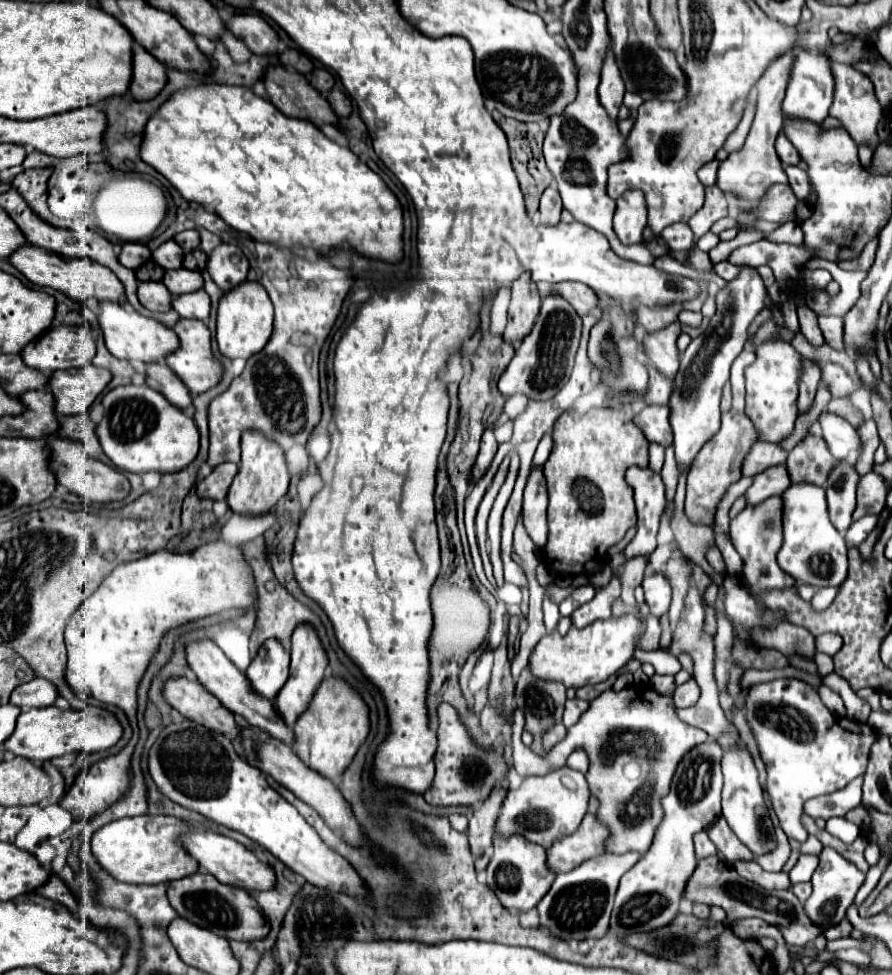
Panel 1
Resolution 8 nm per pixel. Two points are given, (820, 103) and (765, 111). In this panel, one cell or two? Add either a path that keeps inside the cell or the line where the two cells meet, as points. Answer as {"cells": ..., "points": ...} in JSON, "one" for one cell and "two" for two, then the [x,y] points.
{"cells":"two","points":[[784,118],[782,114],[781,105],[784,101],[788,84],[790,83],[792,66],[794,65],[796,54],[799,51],[802,51],[803,49]]}

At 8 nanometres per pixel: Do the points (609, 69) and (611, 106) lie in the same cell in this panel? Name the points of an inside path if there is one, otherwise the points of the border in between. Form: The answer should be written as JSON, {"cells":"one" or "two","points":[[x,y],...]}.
{"cells":"one","points":[[606,92]]}

